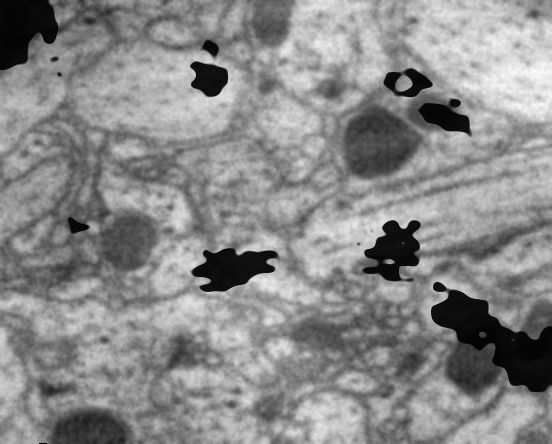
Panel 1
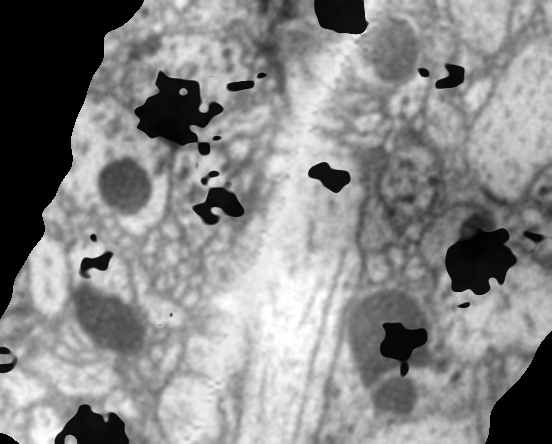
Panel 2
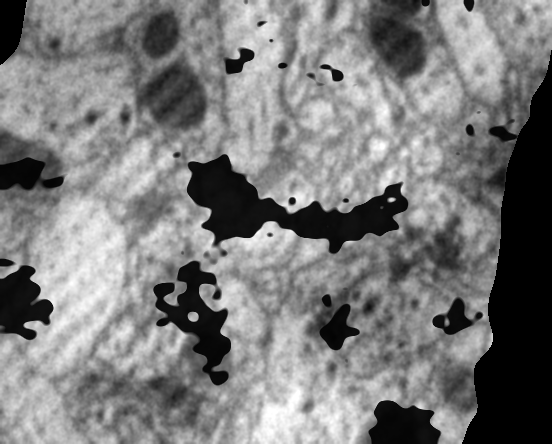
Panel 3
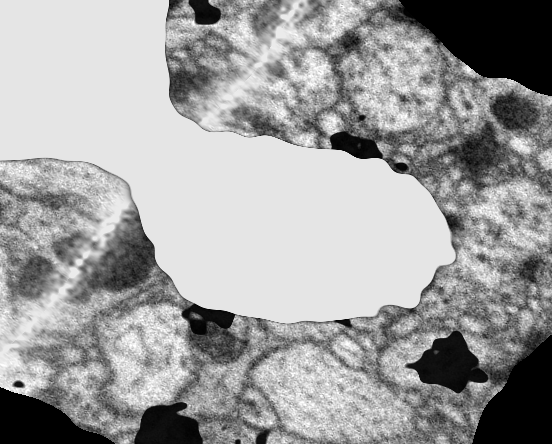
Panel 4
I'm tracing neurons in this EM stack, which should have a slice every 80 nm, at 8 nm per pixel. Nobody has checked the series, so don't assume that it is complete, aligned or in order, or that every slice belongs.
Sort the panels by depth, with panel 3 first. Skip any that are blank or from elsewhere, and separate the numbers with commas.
3, 1, 2, 4

